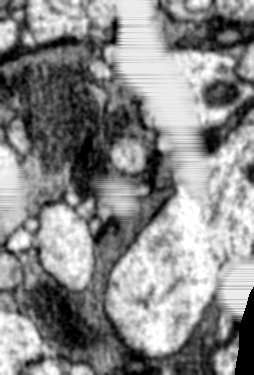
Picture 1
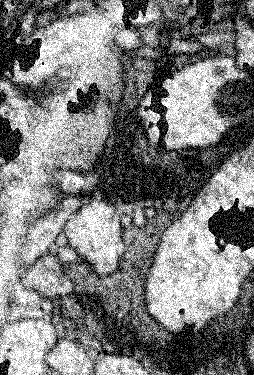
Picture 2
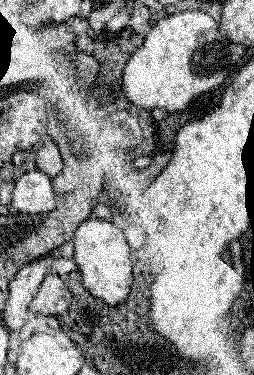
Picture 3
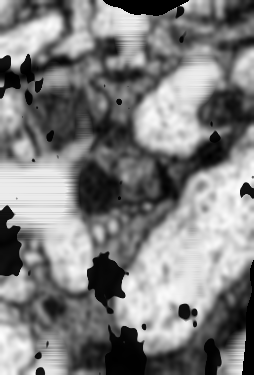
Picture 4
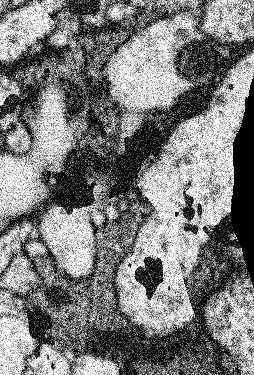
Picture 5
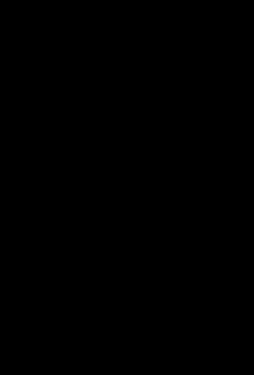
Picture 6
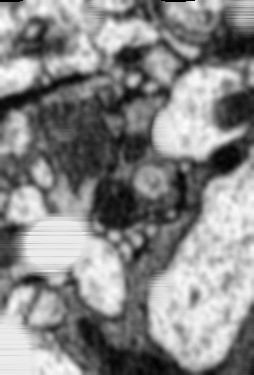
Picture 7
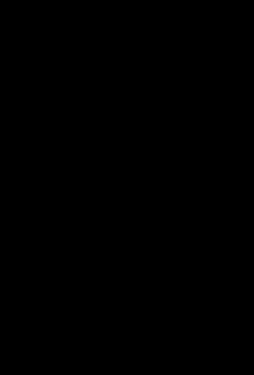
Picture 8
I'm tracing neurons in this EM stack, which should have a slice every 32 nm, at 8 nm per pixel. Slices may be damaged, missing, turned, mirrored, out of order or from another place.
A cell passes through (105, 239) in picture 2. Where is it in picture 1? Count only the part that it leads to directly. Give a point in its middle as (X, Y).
(66, 250)

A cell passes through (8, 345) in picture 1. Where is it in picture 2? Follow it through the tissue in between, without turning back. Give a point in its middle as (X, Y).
(22, 360)

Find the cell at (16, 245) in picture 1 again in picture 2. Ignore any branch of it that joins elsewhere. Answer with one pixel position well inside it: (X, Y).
(66, 254)

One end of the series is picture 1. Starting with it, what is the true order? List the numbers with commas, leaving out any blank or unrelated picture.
1, 7, 3, 4, 5, 2

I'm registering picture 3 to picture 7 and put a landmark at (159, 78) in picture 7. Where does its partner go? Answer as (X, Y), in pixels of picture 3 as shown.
(136, 25)

